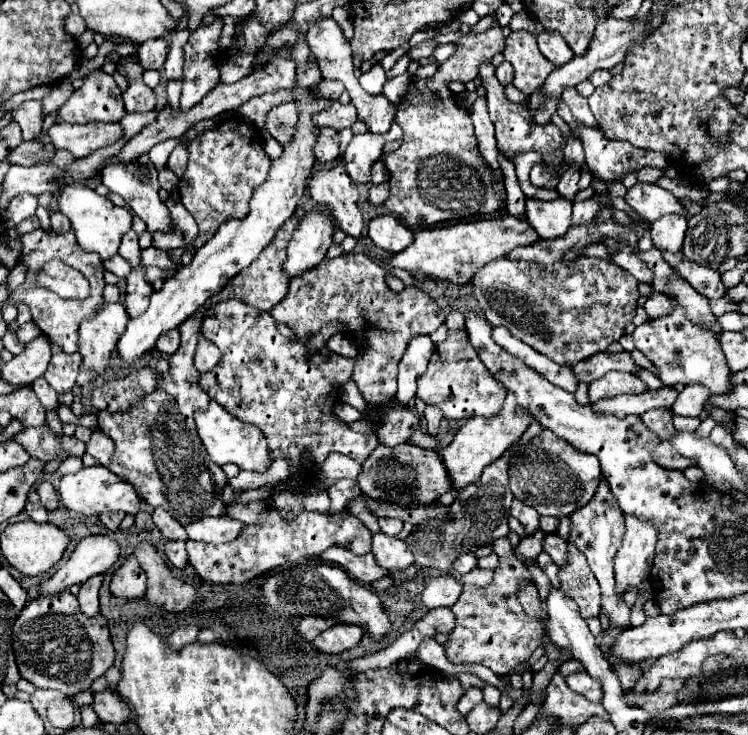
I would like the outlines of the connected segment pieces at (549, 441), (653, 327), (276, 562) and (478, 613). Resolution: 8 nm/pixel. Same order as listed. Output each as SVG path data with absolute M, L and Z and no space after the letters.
M543 430L539 436L527 442L525 450L513 450L509 460L509 486L513 496L525 504L531 504L541 516L563 518L573 514L593 498L599 482L599 460L591 454L579 452L551 430Z
M671 298L673 312L655 320L649 320L641 326L635 328L633 342L639 352L647 360L653 362L653 366L659 370L659 380L665 386L675 386L675 384L705 384L711 388L713 394L727 394L731 390L729 386L729 368L725 362L725 356L719 348L717 336L713 330L695 324L687 318L687 310Z
M265 502L265 510L261 512L259 524L245 526L235 540L225 544L187 540L187 554L189 554L189 564L197 570L197 574L203 580L215 584L229 584L229 582L241 584L277 566L299 562L303 558L315 558L319 556L319 552L335 544L355 554L367 554L371 552L371 532L363 526L361 520L351 516L345 509L338 516L337 514L323 516L319 512L303 510L293 522L287 522L279 516L277 508L273 508L271 502Z
M497 538L493 542L493 552L499 556L499 566L495 568L495 580L487 588L465 586L459 600L451 606L457 626L449 634L445 644L447 658L455 664L483 664L493 668L497 676L509 674L517 664L529 660L533 650L541 646L543 628L537 618L529 618L519 600L517 600L517 584L519 580L531 580L527 566L521 564L515 554L511 540Z

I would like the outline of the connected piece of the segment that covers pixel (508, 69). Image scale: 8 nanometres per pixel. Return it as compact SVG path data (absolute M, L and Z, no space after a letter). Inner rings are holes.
M503 62L499 68L497 68L497 78L499 78L499 82L503 84L503 86L507 86L507 84L511 84L513 82L513 66L509 64L509 62Z

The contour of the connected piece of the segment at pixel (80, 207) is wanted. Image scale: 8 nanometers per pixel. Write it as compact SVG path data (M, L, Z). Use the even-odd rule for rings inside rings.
M83 182L63 186L59 196L59 210L71 220L71 228L77 236L79 246L87 252L97 252L101 260L109 260L111 256L117 254L123 234L131 228L131 214L125 208L115 206L109 198L99 196L95 190L91 190Z

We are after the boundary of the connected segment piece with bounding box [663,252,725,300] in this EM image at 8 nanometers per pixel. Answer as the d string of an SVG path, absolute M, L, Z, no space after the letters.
M663 252L663 260L673 266L699 294L703 294L705 298L711 298L711 300L717 300L725 294L725 286L721 282L721 274L717 270L711 270L707 266L699 266L691 260L683 260L683 254L677 252Z

